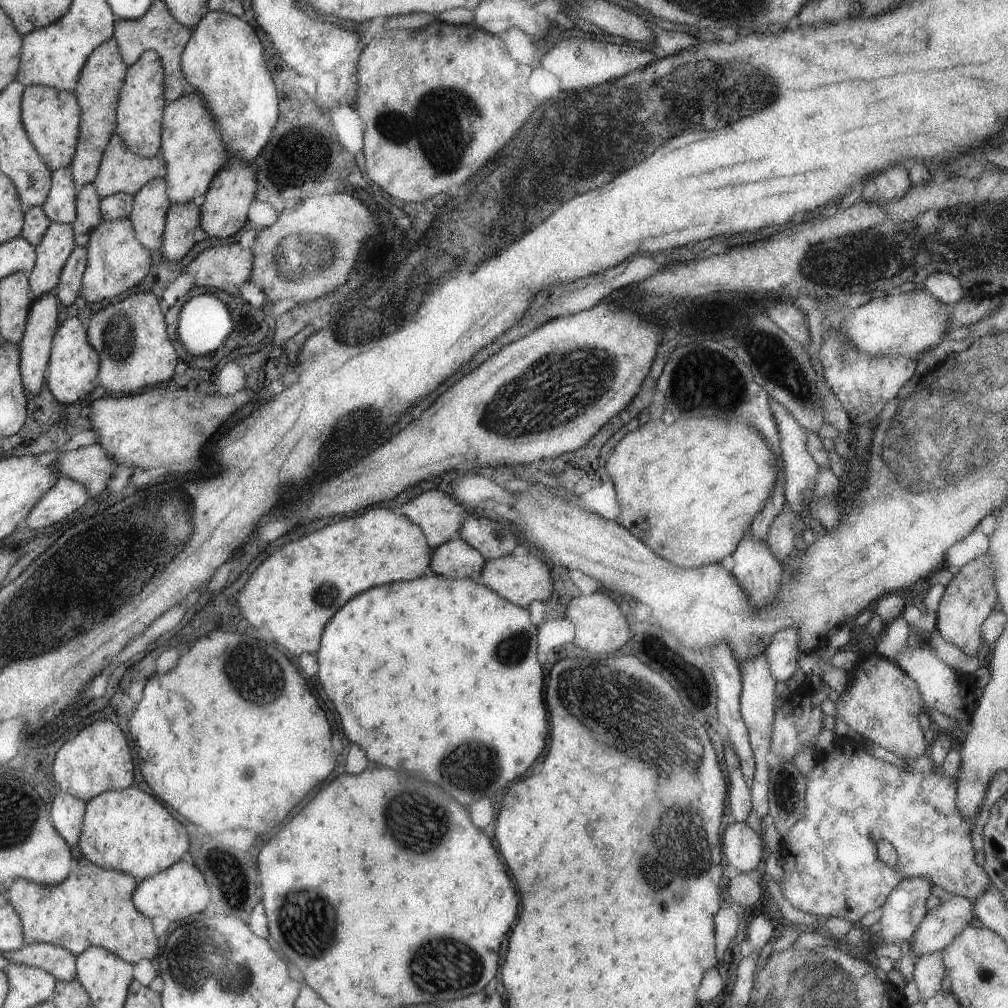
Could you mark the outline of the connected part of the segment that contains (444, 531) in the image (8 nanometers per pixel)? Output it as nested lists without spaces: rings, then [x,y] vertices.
[[[442,490],[422,492],[400,508],[410,522],[422,528],[430,548],[434,549],[457,536],[467,509]]]

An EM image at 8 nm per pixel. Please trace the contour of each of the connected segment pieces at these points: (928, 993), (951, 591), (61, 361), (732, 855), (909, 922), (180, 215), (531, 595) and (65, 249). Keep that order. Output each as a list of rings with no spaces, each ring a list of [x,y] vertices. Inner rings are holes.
[[[932,953],[917,958],[914,980],[918,984],[920,1002],[925,1003],[942,989],[944,977],[945,970],[940,953]]]
[[[988,554],[978,556],[960,568],[960,572],[946,587],[937,611],[936,629],[945,639],[962,650],[966,656],[976,656],[982,644],[982,624],[999,607],[999,600],[994,584],[994,564]]]
[[[71,317],[59,324],[54,334],[49,363],[48,390],[62,404],[80,402],[84,396],[97,388],[100,358],[98,352],[89,344],[85,322],[77,317]]]
[[[732,821],[722,834],[726,860],[738,871],[747,873],[760,864],[765,854],[764,840],[746,821]]]
[[[926,876],[902,880],[882,906],[880,931],[886,944],[910,942],[920,922],[927,914],[926,900],[931,896],[932,884]]]
[[[199,202],[171,204],[166,216],[162,247],[160,252],[170,262],[180,262],[197,244],[194,232],[200,227]]]
[[[508,555],[499,559],[487,559],[481,575],[475,580],[486,585],[502,598],[527,609],[534,601],[549,601],[554,592],[554,581],[550,567],[536,555]]]
[[[56,222],[50,224],[42,241],[35,247],[37,258],[34,269],[27,274],[34,299],[57,288],[60,272],[76,248],[72,225]]]

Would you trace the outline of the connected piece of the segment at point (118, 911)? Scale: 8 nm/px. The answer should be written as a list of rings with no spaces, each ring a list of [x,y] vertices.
[[[84,857],[77,861],[68,877],[60,884],[44,885],[25,879],[14,881],[9,889],[9,902],[22,920],[26,945],[16,951],[3,952],[4,957],[13,964],[42,968],[45,972],[52,974],[56,981],[77,979],[76,957],[92,946],[104,948],[133,966],[146,958],[148,960],[156,958],[158,956],[158,940],[156,940],[152,920],[139,912],[132,900],[139,881],[130,874],[99,868]]]

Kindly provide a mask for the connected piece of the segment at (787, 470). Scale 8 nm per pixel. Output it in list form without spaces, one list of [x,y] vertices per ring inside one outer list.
[[[770,398],[770,410],[772,410],[776,426],[780,430],[780,448],[782,448],[782,458],[784,458],[784,476],[786,476],[785,504],[788,504],[788,508],[794,510],[798,516],[802,516],[802,510],[806,504],[806,494],[815,490],[816,487],[818,466],[808,452],[806,430],[796,421],[796,418],[774,398]]]

